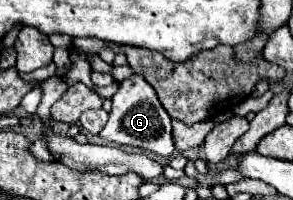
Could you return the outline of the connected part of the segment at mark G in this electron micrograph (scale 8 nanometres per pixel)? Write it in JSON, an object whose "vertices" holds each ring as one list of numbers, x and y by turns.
{"vertices":[[131,74,127,80,119,84,117,94,113,96,113,110,99,136,107,142,129,144,129,146,149,150,157,156,173,156,175,152,175,142,171,136,171,118,161,108,151,84,139,74]]}

